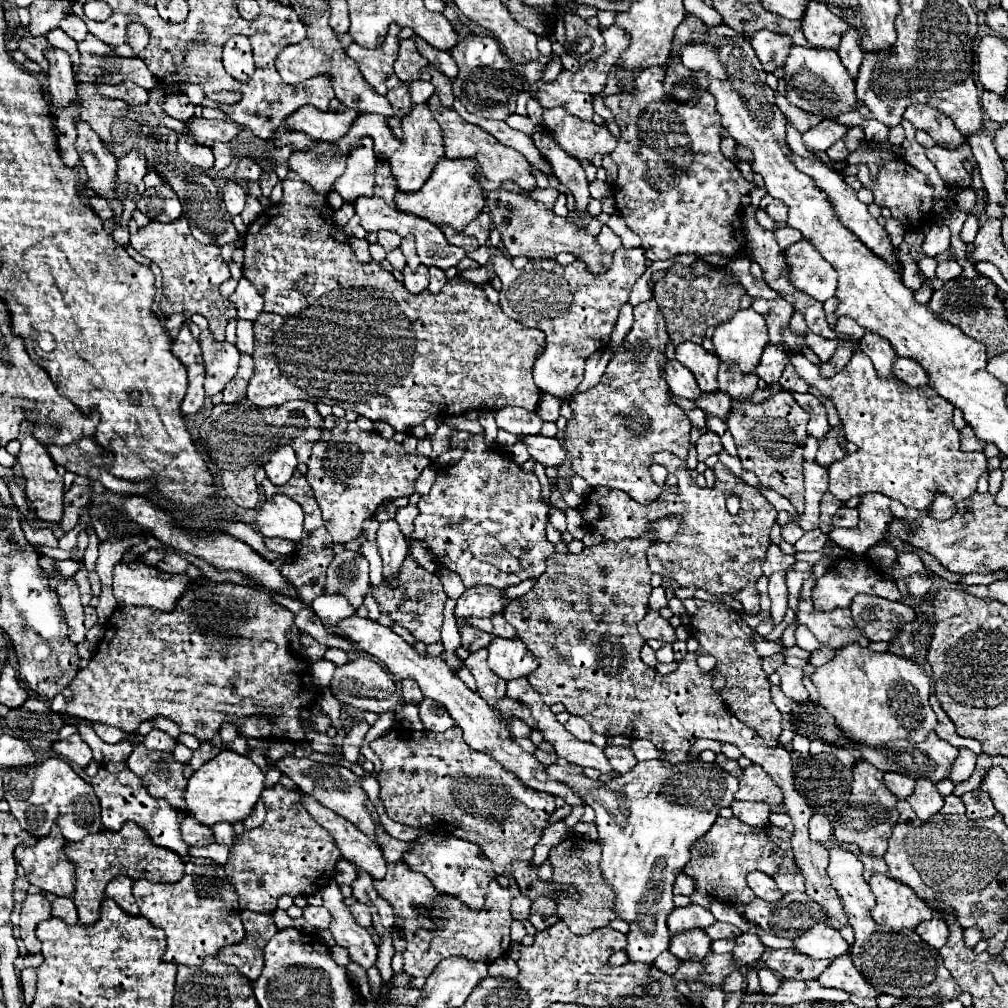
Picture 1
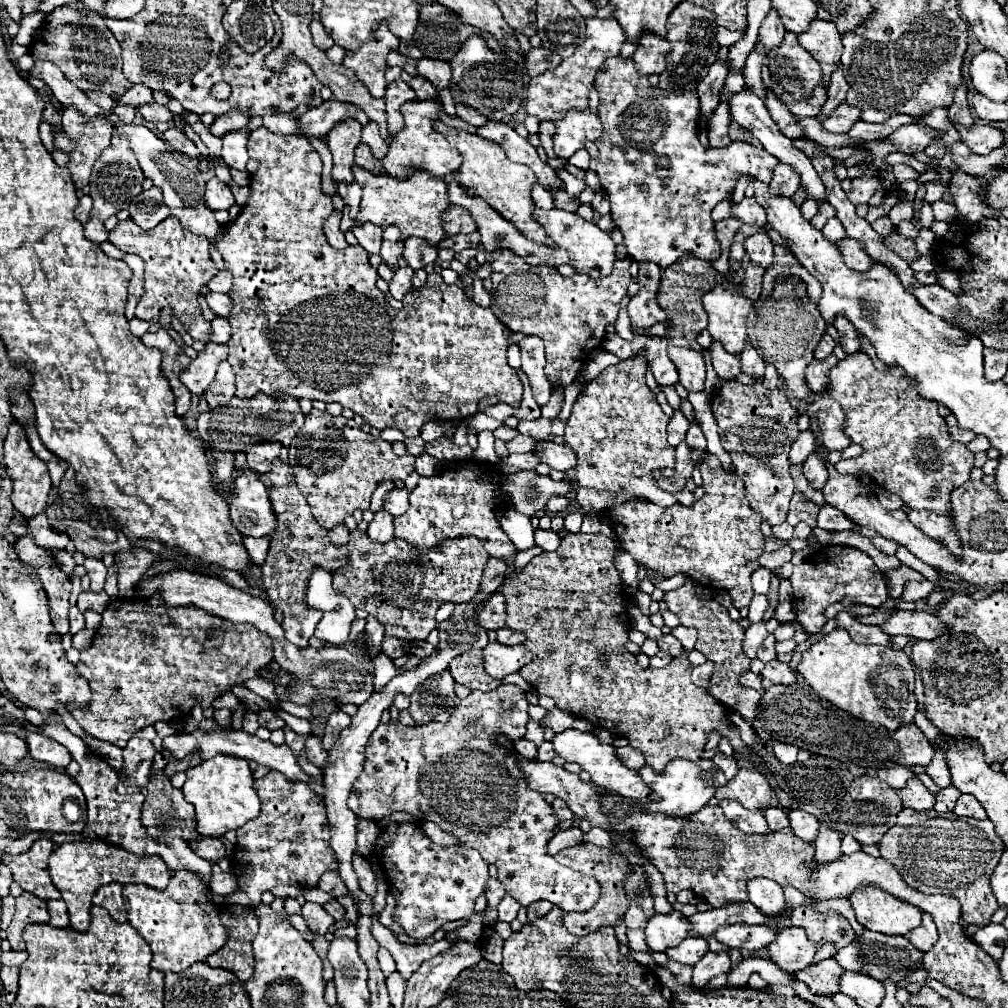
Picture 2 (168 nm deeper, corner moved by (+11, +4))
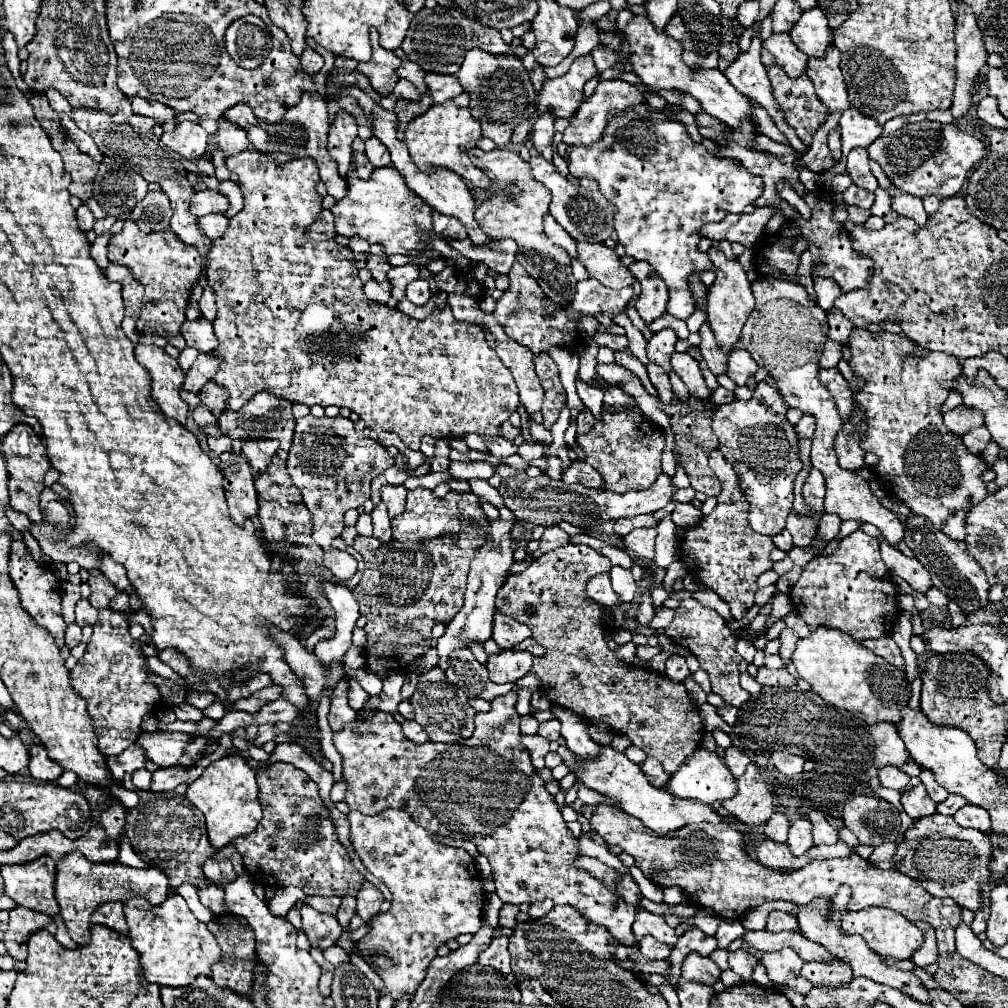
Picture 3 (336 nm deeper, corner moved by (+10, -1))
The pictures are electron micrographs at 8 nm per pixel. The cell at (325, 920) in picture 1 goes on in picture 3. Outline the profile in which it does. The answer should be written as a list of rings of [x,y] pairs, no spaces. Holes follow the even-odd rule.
[[[307,905],[301,907],[301,917],[303,917],[303,931],[315,949],[327,949],[337,943],[337,939],[343,933],[343,927],[337,923],[335,915],[329,913],[319,913]]]

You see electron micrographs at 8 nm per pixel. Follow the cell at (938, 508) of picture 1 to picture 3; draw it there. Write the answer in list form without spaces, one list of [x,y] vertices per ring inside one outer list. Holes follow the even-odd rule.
[[[911,515],[905,521],[905,543],[915,553],[915,557],[921,561],[921,565],[931,573],[933,585],[951,597],[965,613],[975,613],[983,607],[987,607],[989,601],[989,589],[987,577],[983,569],[975,563],[975,559],[967,553],[967,545],[963,541],[953,541],[947,535],[943,535],[931,521],[919,515]]]

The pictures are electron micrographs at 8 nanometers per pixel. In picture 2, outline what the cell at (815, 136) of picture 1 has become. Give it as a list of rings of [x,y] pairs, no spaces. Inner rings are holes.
[[[840,104],[828,118],[822,120],[822,128],[826,128],[828,132],[834,132],[834,134],[844,134],[850,130],[850,126],[856,120],[860,120],[858,108],[848,106],[848,104]]]

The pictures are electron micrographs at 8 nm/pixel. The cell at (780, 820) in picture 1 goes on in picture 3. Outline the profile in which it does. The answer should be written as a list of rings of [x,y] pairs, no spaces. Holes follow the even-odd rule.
[[[773,813],[773,817],[765,823],[765,837],[771,841],[785,843],[787,831],[789,831],[789,819],[785,813]]]

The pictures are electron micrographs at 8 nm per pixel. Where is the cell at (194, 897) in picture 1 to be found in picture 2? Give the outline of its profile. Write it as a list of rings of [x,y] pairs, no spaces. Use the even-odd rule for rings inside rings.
[[[176,870],[168,888],[156,890],[146,884],[124,886],[124,900],[128,910],[128,922],[152,948],[150,966],[156,970],[182,972],[198,960],[206,960],[208,954],[222,948],[226,942],[226,928],[220,924],[220,906],[212,902],[212,892],[202,876],[190,870]]]

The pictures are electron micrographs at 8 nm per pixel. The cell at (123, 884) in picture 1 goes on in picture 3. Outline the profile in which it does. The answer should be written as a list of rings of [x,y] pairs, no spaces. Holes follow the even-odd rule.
[[[111,901],[103,903],[93,915],[91,915],[91,925],[105,925],[121,935],[127,935],[127,923],[123,915],[123,903],[121,901]]]

